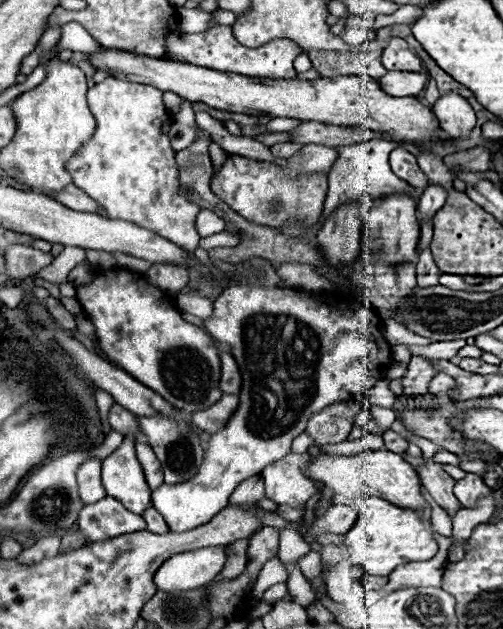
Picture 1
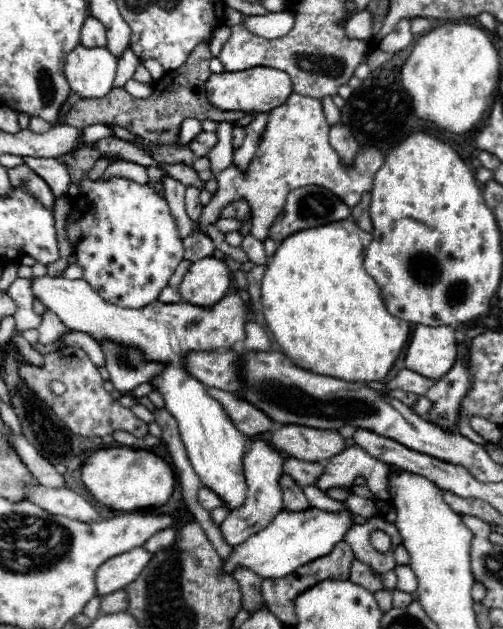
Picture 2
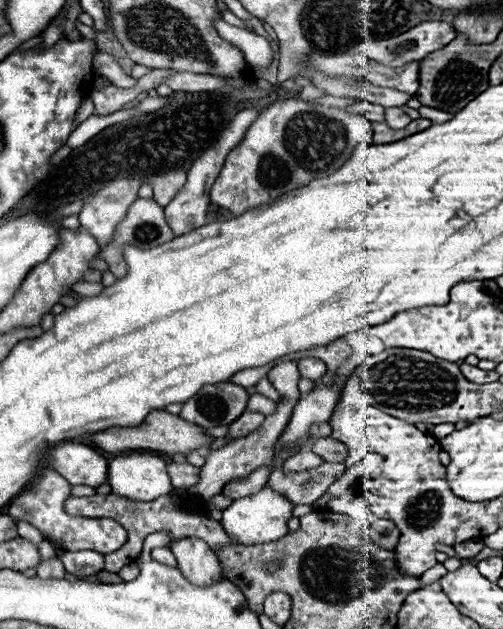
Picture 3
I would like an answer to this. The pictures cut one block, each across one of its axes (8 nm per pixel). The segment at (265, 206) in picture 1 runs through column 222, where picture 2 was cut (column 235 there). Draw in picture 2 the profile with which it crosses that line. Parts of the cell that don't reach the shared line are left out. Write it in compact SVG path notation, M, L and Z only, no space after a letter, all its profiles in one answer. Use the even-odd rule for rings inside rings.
M292 92L282 106L268 112L268 124L264 128L256 154L248 166L248 172L240 172L236 164L230 164L216 176L216 194L202 208L200 224L216 224L224 206L228 206L234 200L246 200L252 208L250 234L258 240L264 240L268 236L272 222L282 212L290 190L308 184L324 186L326 190L334 192L342 202L346 202L346 206L354 208L360 202L362 194L372 190L374 174L378 172L382 162L384 154L376 146L362 146L354 158L354 164L344 166L338 152L328 142L328 122L321 100Z

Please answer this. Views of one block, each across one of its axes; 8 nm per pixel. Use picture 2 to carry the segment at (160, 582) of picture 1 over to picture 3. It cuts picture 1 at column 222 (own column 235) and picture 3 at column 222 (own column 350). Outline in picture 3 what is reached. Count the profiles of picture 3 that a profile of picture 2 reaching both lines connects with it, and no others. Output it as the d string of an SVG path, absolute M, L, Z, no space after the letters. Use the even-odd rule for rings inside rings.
M262 488L260 492L238 498L232 502L230 508L222 512L222 526L232 534L240 544L254 546L254 544L264 544L272 540L280 540L288 532L288 520L292 518L294 504L288 502L288 498L272 488Z

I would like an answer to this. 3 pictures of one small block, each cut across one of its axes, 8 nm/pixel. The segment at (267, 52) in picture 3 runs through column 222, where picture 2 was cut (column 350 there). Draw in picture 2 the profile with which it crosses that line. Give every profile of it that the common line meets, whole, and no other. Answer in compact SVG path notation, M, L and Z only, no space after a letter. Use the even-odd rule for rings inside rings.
M368 10L356 14L354 18L350 18L350 22L346 22L344 26L346 36L348 38L358 38L358 40L368 40L372 34L372 16Z

